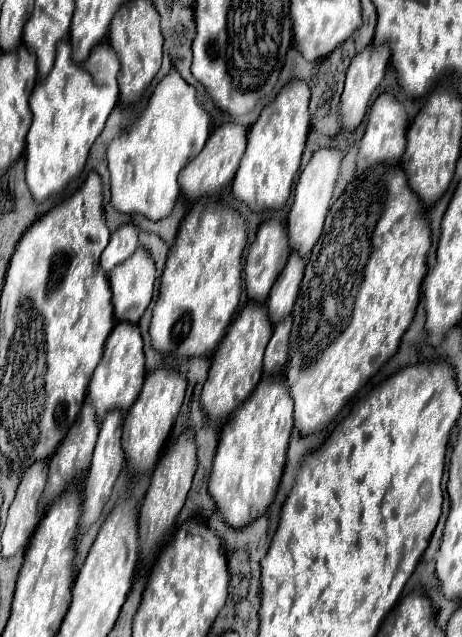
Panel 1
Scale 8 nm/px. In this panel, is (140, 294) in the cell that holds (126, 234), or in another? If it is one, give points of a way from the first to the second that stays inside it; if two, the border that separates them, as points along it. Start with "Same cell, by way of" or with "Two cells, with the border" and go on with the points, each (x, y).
Two cells, with the border (108, 274), (119, 263), (124, 263), (127, 259), (129, 259), (129, 257), (132, 257), (133, 253), (137, 250), (137, 247), (139, 245)

